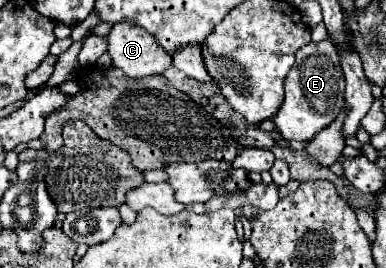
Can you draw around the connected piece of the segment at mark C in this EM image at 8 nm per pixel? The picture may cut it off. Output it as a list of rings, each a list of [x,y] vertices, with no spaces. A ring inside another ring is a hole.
[[[118,22],[108,34],[108,52],[114,66],[130,78],[162,74],[172,64],[172,56],[154,36],[148,36],[144,28],[128,22]]]

